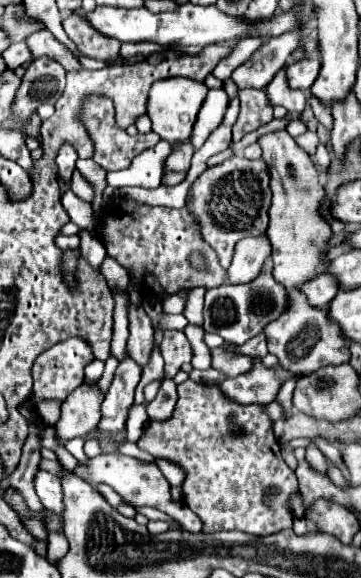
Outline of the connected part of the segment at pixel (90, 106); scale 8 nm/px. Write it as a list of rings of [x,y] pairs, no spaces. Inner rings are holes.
[[[90,95],[85,99],[81,119],[83,119],[83,124],[87,125],[89,133],[93,135],[91,137],[94,143],[93,160],[107,172],[119,171],[129,167],[129,163],[131,163],[131,159],[135,155],[139,155],[147,147],[153,147],[159,141],[159,137],[155,133],[129,137],[123,129],[115,127],[115,109],[113,109],[113,103],[111,103],[111,99],[107,99],[107,97],[102,95]],[[99,99],[103,99],[103,101],[99,101]]]

